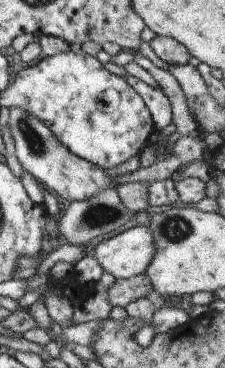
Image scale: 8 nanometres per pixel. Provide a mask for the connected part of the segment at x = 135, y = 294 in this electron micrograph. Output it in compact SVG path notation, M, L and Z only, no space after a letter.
M144 274L125 280L115 279L108 286L107 303L111 308L116 305L124 308L130 301L146 297L152 290L151 283Z

